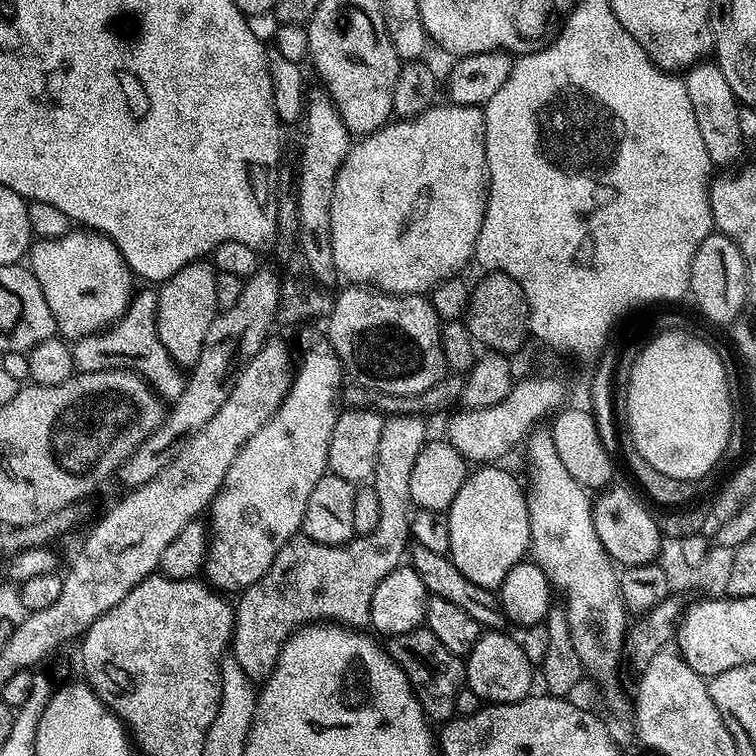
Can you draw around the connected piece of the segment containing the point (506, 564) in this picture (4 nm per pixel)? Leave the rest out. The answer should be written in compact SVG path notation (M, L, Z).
M480 466L464 480L462 490L458 490L458 498L448 507L446 513L450 522L450 546L447 555L474 582L483 588L499 589L502 578L510 574L515 564L521 563L529 551L532 535L530 534L530 518L528 517L528 498L525 489L507 472L504 466Z

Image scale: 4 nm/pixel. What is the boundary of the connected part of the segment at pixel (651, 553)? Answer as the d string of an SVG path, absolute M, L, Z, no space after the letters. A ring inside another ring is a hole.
M616 487L601 491L597 495L600 497L595 497L592 505L594 530L598 534L598 542L602 542L602 546L617 565L651 564L659 557L662 543L656 516L644 509L645 501L635 491L632 493L628 488Z

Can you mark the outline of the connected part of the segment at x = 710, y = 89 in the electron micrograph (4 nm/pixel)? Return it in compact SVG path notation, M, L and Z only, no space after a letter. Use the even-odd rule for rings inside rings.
M701 62L687 69L683 77L686 94L690 94L690 106L694 106L694 118L698 122L698 131L702 133L702 142L706 145L706 154L713 165L732 164L744 152L746 141L738 126L738 110L741 105L726 82L726 74L714 62Z

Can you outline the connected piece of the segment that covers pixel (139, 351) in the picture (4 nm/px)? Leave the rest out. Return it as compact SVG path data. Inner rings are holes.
M137 291L124 315L115 324L94 336L87 336L71 345L72 366L76 372L115 372L127 370L141 376L161 401L171 402L182 394L185 373L173 363L158 338L156 311L158 295L155 291Z

